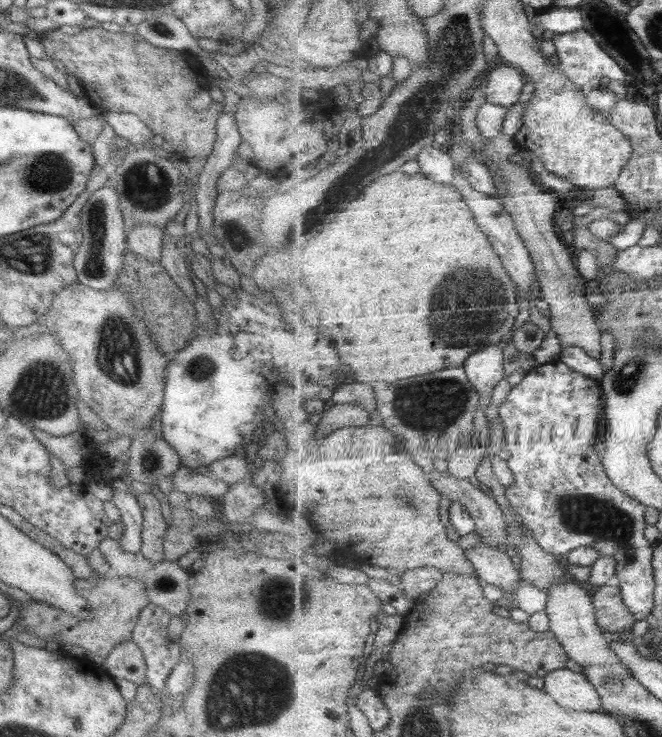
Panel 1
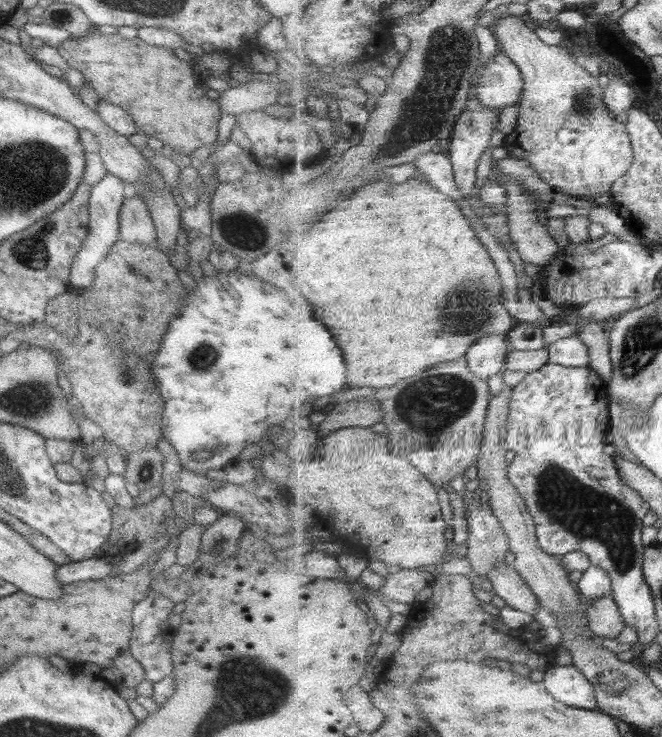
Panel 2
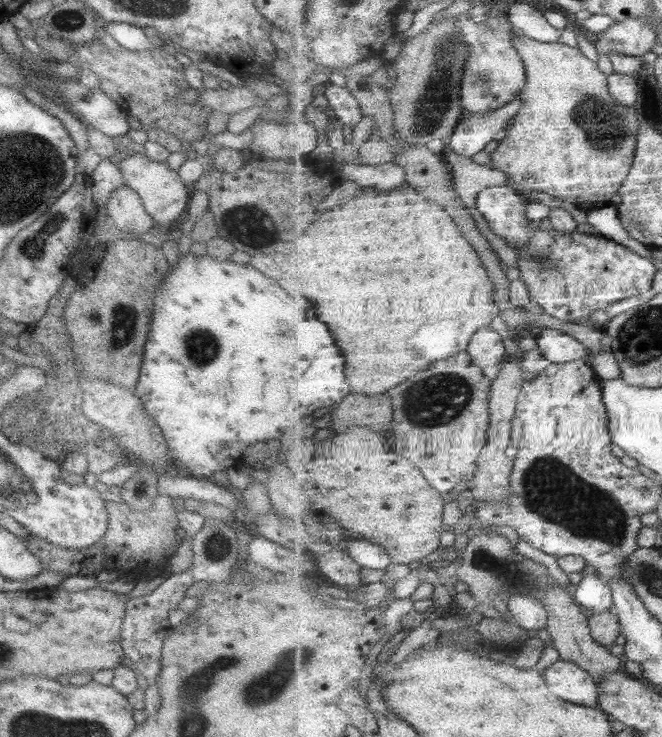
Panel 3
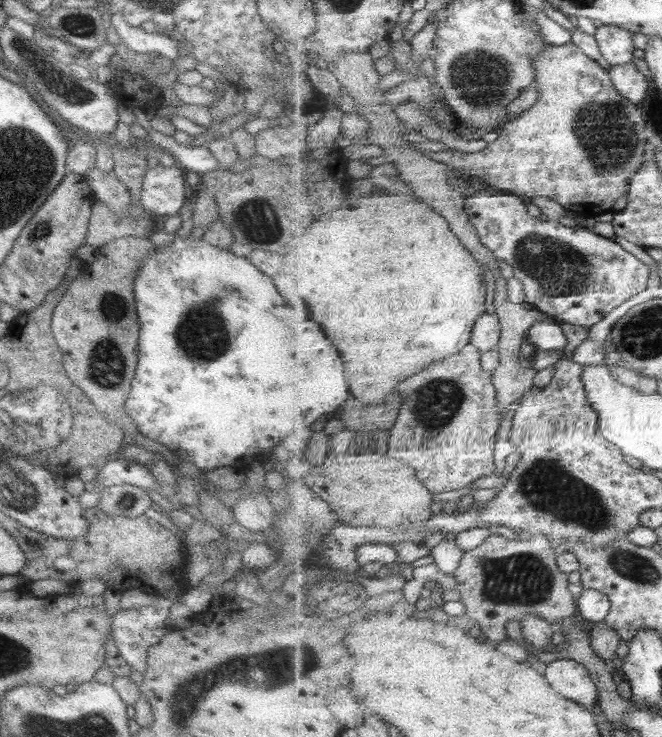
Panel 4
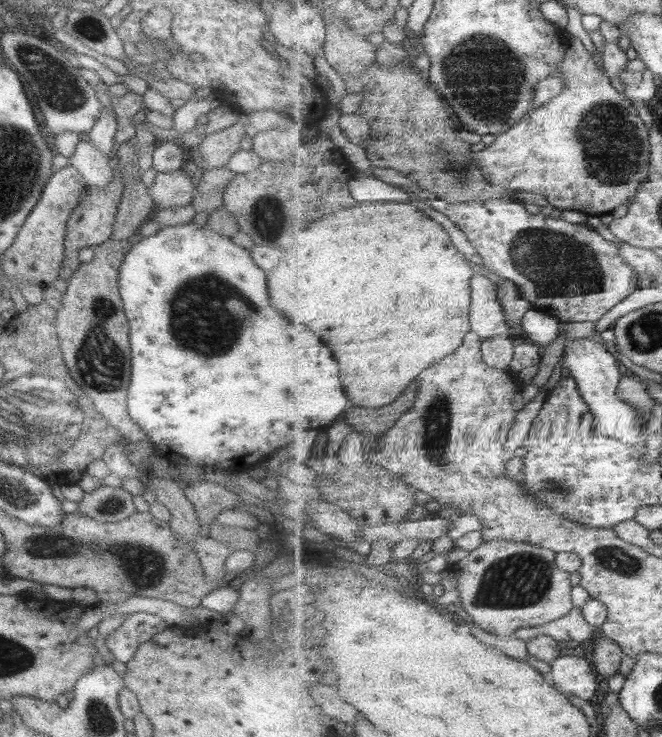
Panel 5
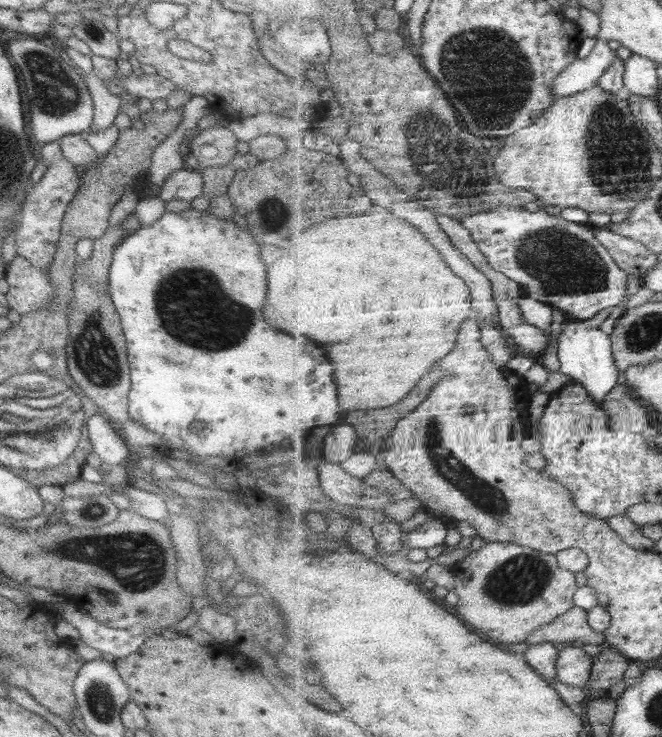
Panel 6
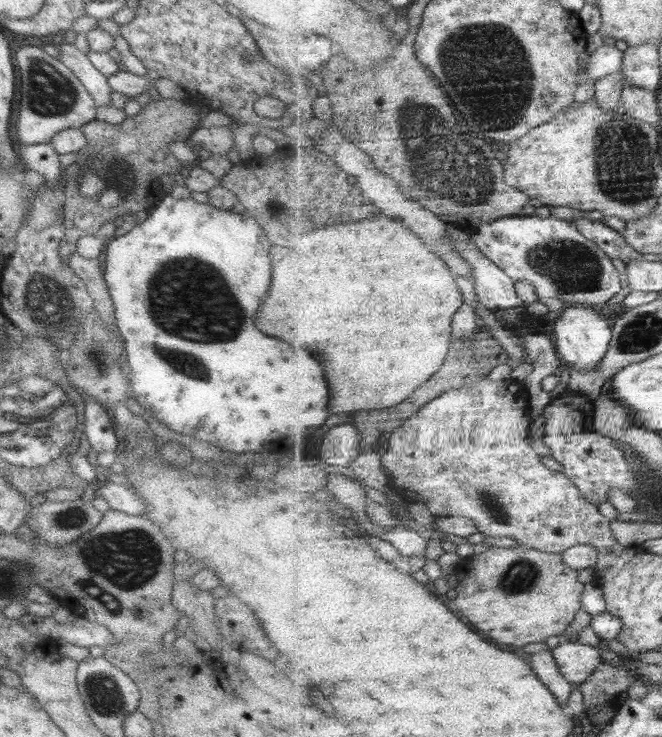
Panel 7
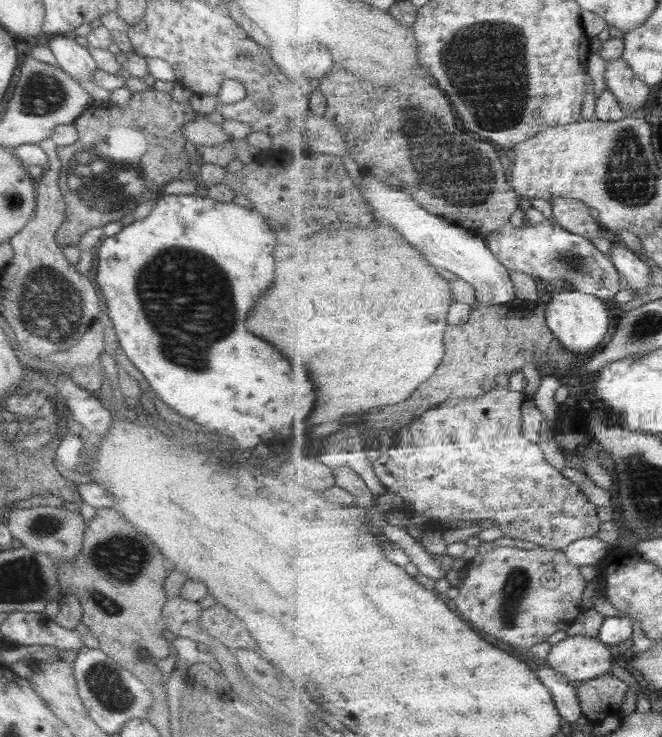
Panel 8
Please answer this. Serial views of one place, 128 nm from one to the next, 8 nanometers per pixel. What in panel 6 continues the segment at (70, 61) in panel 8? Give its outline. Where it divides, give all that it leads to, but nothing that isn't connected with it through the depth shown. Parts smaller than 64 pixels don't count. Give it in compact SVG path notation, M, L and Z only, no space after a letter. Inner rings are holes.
M66 48L66 52L88 85L95 108L92 126L95 127L96 132L104 131L114 124L116 116L121 112L124 99L112 94L108 90L108 86L104 85L103 81L95 75L93 63L89 56L84 56L72 48Z

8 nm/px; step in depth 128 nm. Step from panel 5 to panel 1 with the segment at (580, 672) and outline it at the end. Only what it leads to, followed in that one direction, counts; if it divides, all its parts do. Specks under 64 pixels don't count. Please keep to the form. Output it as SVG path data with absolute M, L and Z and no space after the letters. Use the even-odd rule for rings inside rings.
M570 669L554 670L548 675L546 690L550 690L550 694L554 694L554 698L562 702L562 706L603 712L601 694L586 674Z

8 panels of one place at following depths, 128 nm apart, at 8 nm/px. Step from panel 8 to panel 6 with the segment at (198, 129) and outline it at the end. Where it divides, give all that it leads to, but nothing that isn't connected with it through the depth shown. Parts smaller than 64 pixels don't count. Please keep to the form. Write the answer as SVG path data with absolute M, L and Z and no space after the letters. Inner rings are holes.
M224 126L202 130L201 134L189 138L191 154L199 161L201 169L210 166L226 166L238 153L239 141Z

